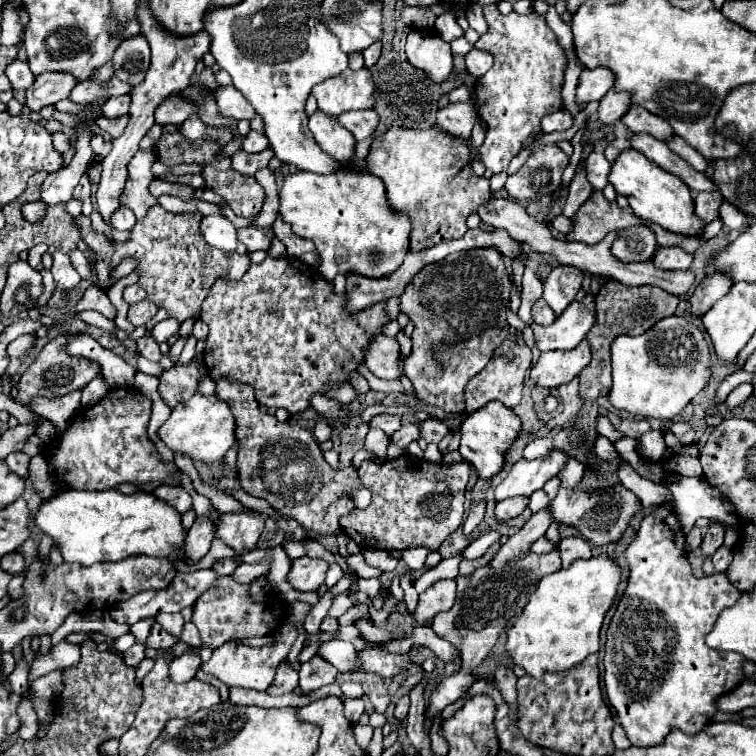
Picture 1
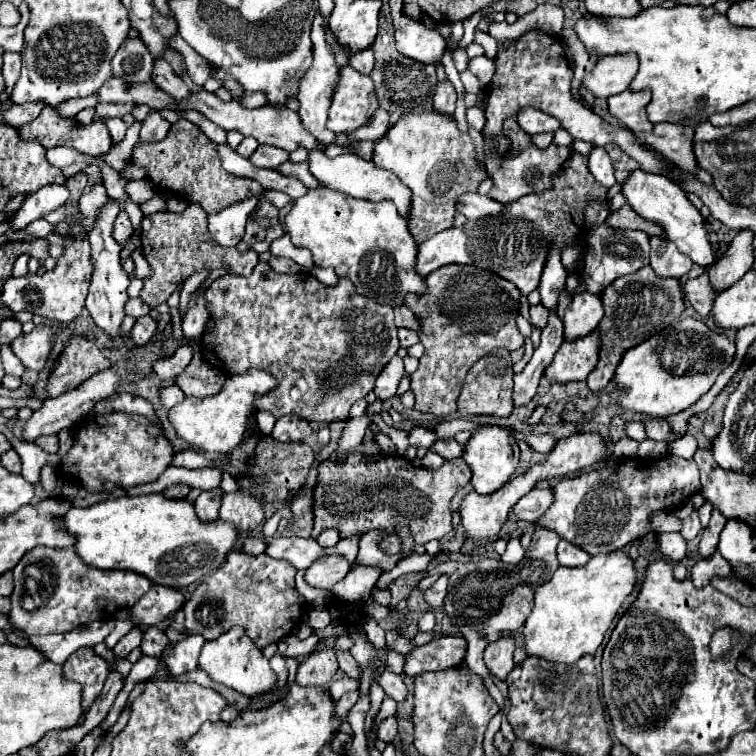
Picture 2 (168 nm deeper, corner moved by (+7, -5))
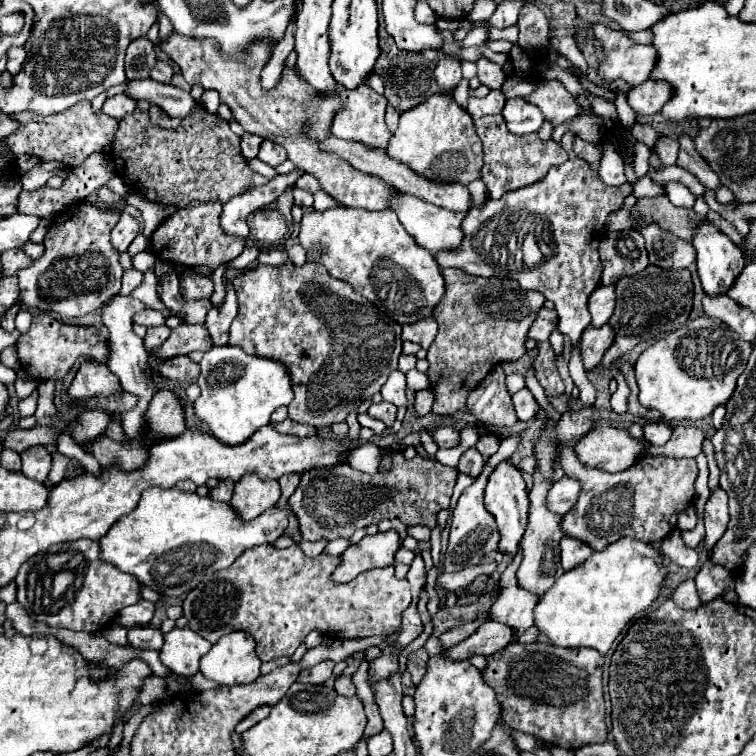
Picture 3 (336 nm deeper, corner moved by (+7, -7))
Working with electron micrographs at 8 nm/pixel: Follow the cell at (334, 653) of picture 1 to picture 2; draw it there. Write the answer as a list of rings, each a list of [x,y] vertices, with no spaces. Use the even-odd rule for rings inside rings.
[[[388,670],[380,676],[380,686],[382,686],[384,692],[386,692],[388,696],[392,696],[396,702],[402,702],[402,700],[406,698],[406,694],[408,694],[408,688],[406,688],[404,680],[402,680],[398,674],[388,672]]]

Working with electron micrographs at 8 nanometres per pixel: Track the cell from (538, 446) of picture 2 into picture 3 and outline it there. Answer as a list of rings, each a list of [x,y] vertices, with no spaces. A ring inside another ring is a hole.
[[[560,446],[560,466],[564,474],[580,482],[578,502],[562,516],[564,536],[584,540],[592,550],[600,552],[620,538],[634,538],[640,542],[660,542],[676,526],[676,518],[694,500],[694,480],[698,476],[694,458],[644,458],[630,468],[608,474],[596,468],[576,464],[574,450]]]

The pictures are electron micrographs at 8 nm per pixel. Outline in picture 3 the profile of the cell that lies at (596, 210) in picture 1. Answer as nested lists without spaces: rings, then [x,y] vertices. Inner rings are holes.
[[[666,196],[638,198],[630,212],[640,226],[656,224],[664,232],[672,232],[682,240],[692,238],[692,224],[696,224],[696,220],[706,220],[704,216],[698,216],[694,210],[676,208],[674,204],[670,204]]]

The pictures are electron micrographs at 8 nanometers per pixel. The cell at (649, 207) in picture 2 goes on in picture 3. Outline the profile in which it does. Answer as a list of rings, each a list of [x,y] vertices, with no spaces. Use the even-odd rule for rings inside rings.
[[[708,220],[694,224],[692,230],[694,230],[692,244],[696,248],[696,266],[698,266],[698,276],[704,286],[704,292],[710,296],[726,294],[726,290],[732,286],[732,280],[736,280],[736,276],[742,272],[746,264],[746,260],[742,258],[744,256],[742,250],[736,244],[732,244],[732,240]]]

